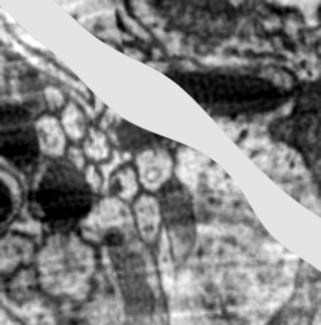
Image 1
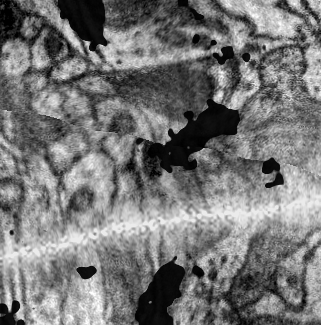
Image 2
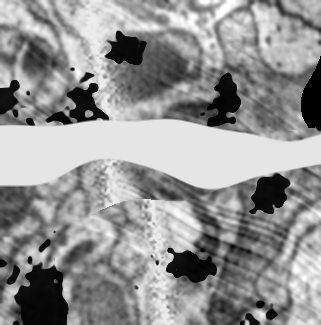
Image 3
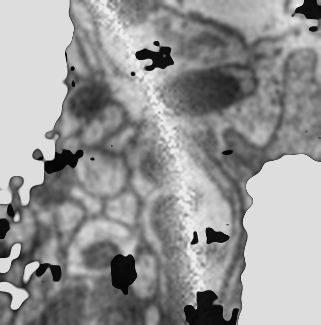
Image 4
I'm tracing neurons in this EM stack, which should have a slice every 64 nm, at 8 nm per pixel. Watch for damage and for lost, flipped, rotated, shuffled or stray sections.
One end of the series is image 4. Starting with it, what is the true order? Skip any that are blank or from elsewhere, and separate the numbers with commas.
4, 3, 2, 1

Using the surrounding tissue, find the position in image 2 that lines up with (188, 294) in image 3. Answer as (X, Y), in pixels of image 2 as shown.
(214, 272)

